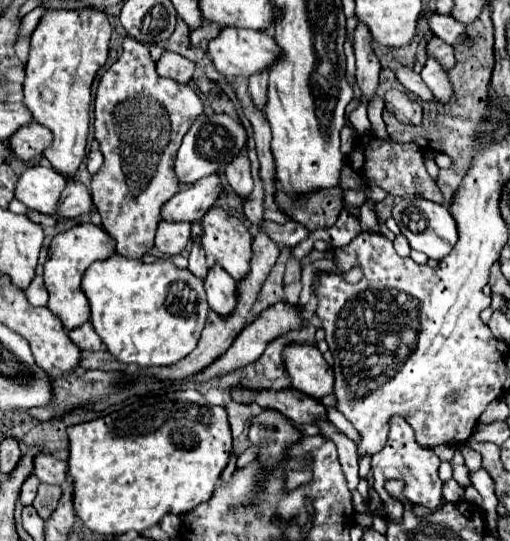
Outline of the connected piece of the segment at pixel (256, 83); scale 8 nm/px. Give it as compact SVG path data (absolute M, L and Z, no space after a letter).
M263 70L261 74L253 74L247 86L251 102L259 112L265 112L265 104L267 104L267 78L269 78L269 70Z

